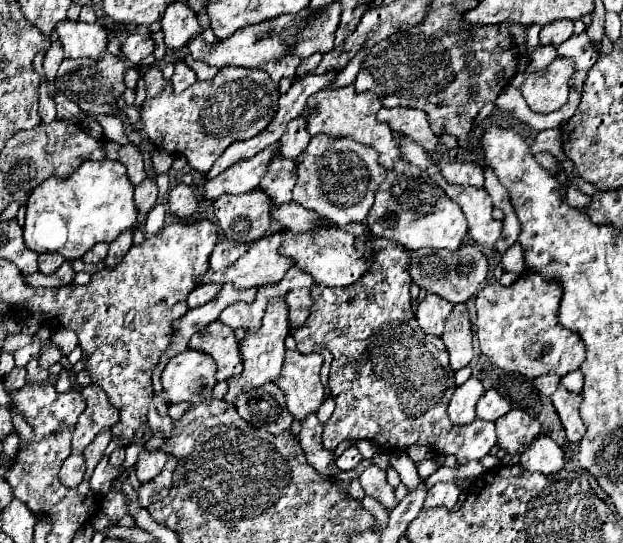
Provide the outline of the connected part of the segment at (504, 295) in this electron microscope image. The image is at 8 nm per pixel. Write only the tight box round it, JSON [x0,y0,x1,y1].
[476,270,586,378]

